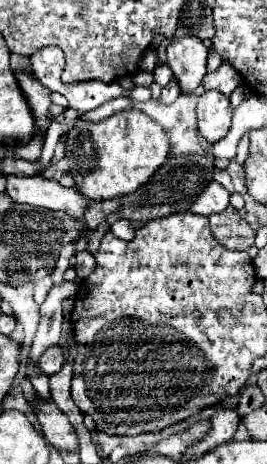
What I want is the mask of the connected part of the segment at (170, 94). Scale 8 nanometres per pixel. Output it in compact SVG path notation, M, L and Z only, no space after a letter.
M173 76L173 78L171 78L171 82L163 88L159 102L163 102L163 104L171 104L171 102L175 102L175 100L177 100L177 96L179 96L179 94L181 94L181 88L177 86L177 78Z

